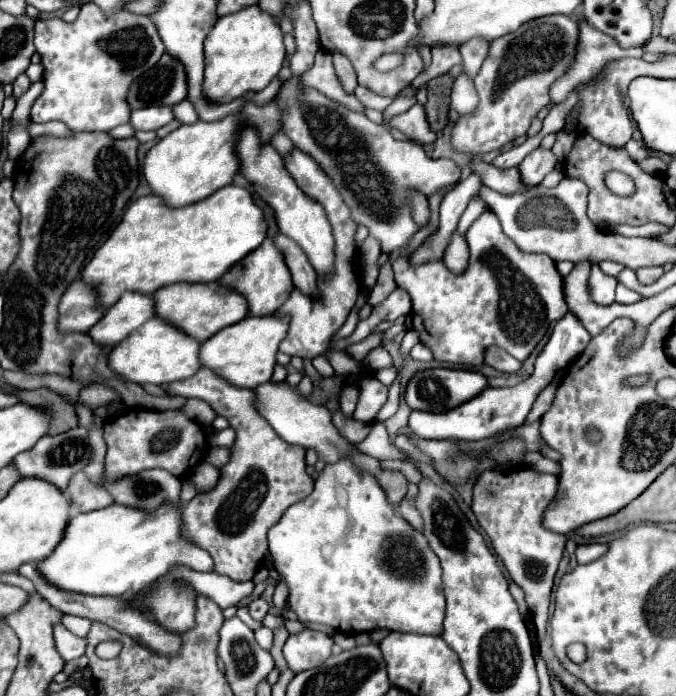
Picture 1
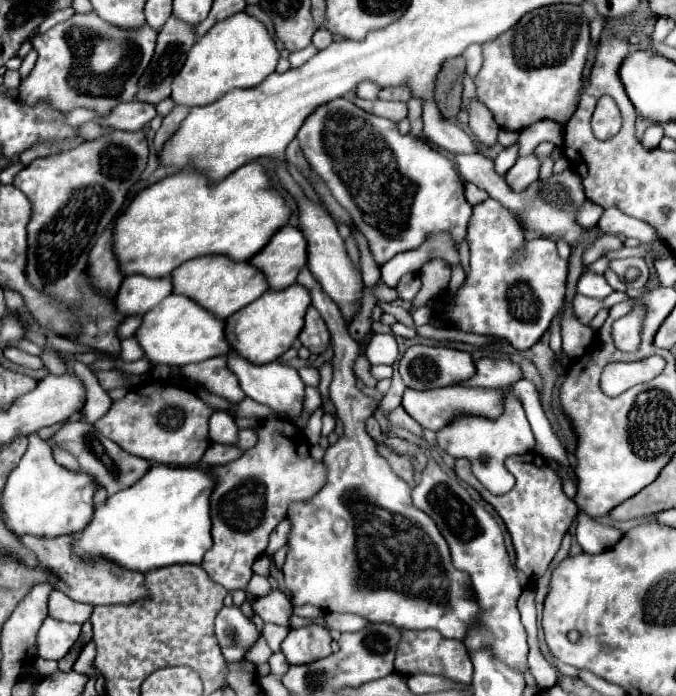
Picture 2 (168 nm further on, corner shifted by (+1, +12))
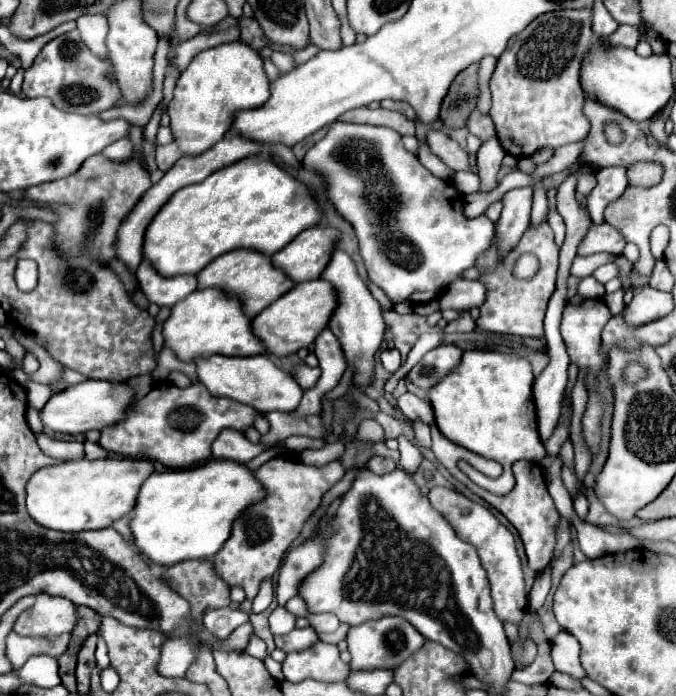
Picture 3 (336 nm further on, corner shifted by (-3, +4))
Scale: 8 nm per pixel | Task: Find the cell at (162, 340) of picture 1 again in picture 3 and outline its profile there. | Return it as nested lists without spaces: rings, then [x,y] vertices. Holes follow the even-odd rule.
[[[194,290],[188,298],[172,306],[172,314],[162,326],[164,346],[170,348],[180,362],[196,362],[212,354],[220,356],[252,356],[262,354],[262,342],[252,334],[250,318],[242,312],[236,298],[228,298],[222,290]]]

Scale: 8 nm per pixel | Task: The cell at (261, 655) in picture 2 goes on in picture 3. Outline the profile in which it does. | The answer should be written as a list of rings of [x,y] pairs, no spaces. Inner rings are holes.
[[[256,636],[250,640],[246,652],[248,652],[250,656],[258,656],[260,660],[264,660],[264,658],[268,656],[268,654],[266,654],[266,644],[264,644],[260,638],[256,638]]]

